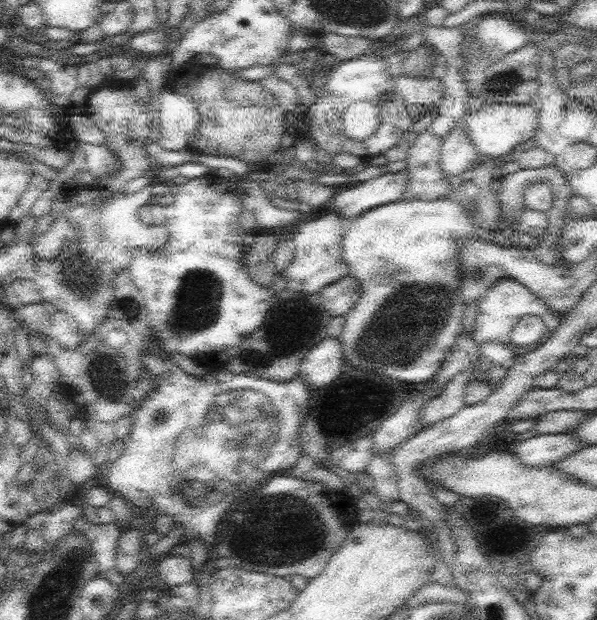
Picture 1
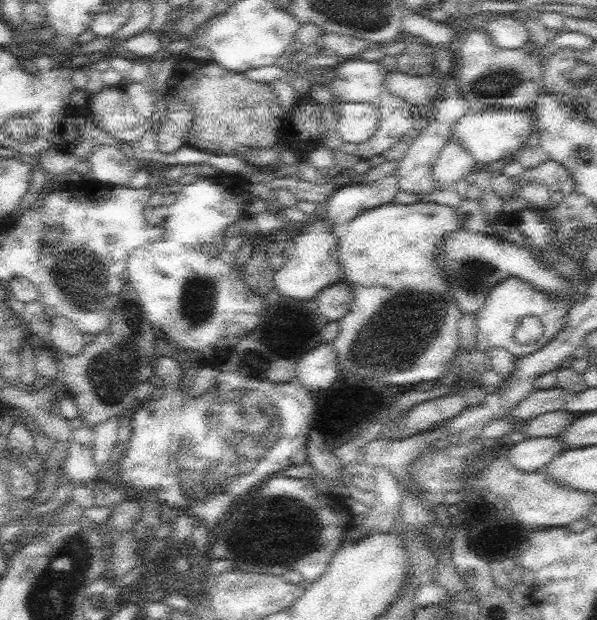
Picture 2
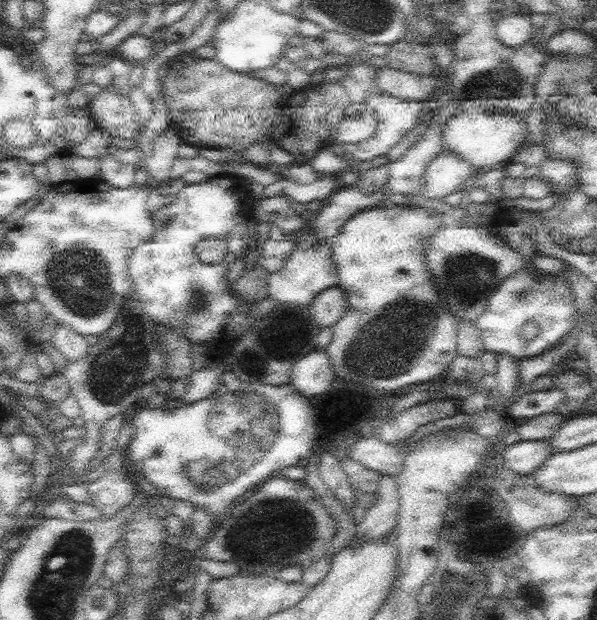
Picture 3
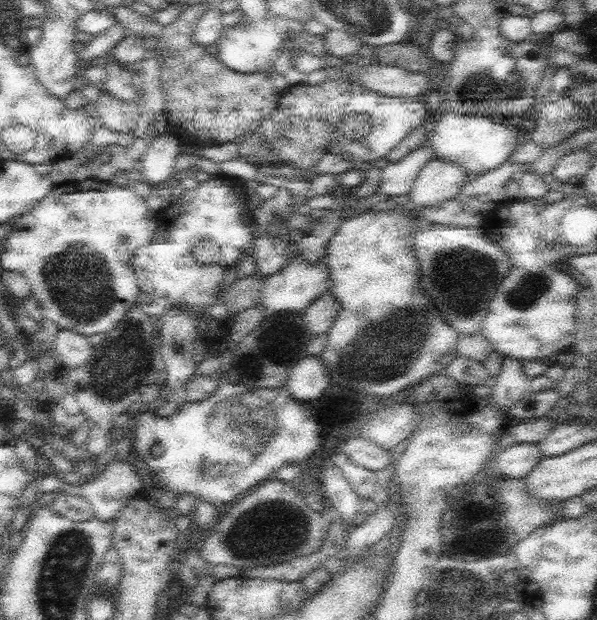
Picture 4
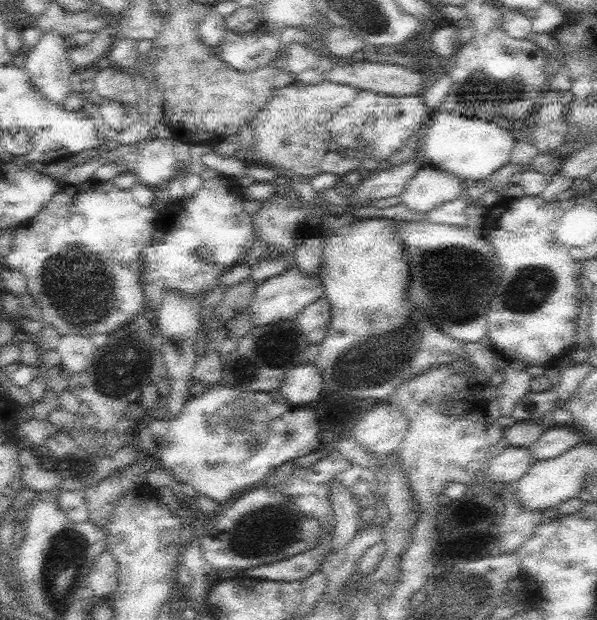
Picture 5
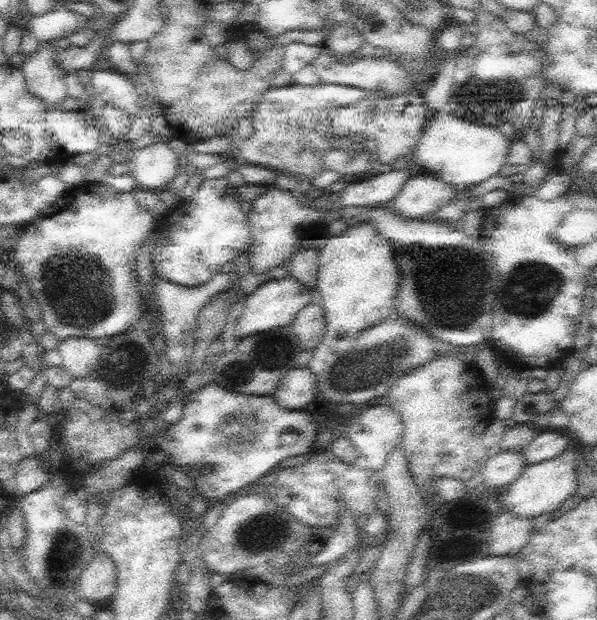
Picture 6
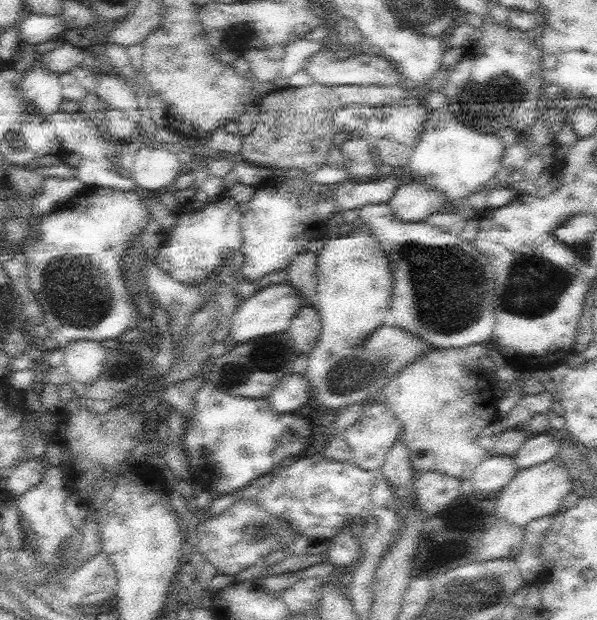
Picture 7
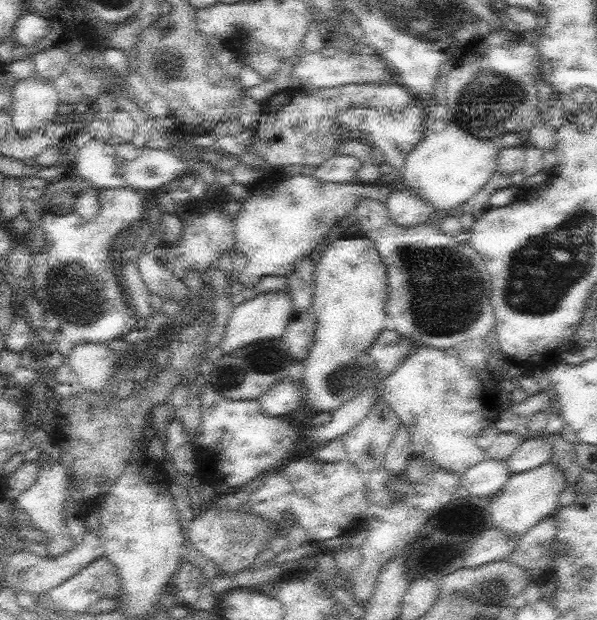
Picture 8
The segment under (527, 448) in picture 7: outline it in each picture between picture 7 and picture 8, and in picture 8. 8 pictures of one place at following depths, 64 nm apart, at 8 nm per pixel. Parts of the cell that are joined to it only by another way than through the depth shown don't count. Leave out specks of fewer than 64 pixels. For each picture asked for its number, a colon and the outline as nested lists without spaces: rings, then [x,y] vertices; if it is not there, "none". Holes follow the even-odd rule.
8: [[[529,438],[517,446],[517,450],[507,458],[507,464],[511,474],[521,474],[539,468],[541,464],[549,462],[551,456],[553,444],[549,444],[549,438]]]

